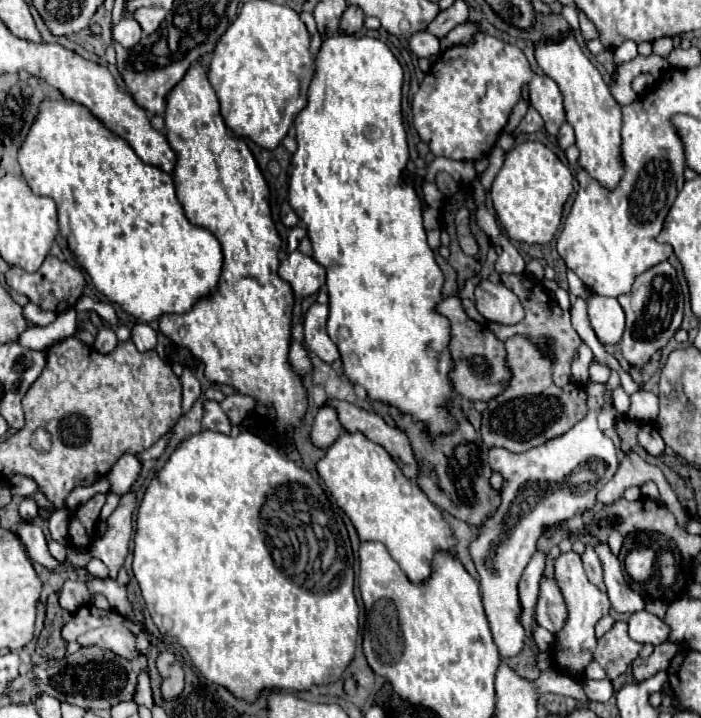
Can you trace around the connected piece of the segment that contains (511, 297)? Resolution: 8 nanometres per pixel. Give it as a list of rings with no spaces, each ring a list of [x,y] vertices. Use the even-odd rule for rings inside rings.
[[[484,280],[476,286],[476,310],[488,320],[498,324],[518,324],[524,318],[518,296],[504,284]]]

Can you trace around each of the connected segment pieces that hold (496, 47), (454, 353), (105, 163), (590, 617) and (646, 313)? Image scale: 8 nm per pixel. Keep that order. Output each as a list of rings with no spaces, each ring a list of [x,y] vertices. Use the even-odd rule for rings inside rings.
[[[478,32],[474,44],[448,48],[428,70],[412,100],[414,128],[434,156],[446,156],[450,160],[482,160],[490,154],[504,130],[514,104],[520,100],[524,82],[530,84],[534,108],[542,114],[546,130],[556,134],[562,122],[566,122],[562,94],[556,82],[548,76],[532,74],[528,60],[518,46]]]
[[[458,296],[442,298],[436,304],[436,312],[450,320],[450,344],[448,344],[448,350],[450,350],[450,358],[452,358],[452,364],[454,364],[452,372],[450,372],[452,388],[460,396],[464,396],[464,398],[468,398],[472,402],[476,402],[476,400],[488,402],[490,398],[498,396],[506,388],[506,382],[510,380],[510,372],[504,366],[506,364],[504,342],[500,342],[486,326],[470,320],[468,314],[462,308],[462,302],[460,302]]]
[[[46,100],[18,152],[22,174],[38,196],[48,196],[58,206],[62,236],[70,236],[76,262],[88,272],[92,284],[110,302],[140,322],[158,320],[164,314],[186,314],[202,298],[216,292],[222,272],[222,248],[214,234],[190,224],[176,198],[174,180],[168,172],[144,164],[130,144],[104,126],[86,106],[76,102]]]
[[[562,552],[556,558],[554,564],[556,570],[556,582],[564,594],[564,602],[568,608],[568,622],[566,626],[556,634],[556,644],[554,644],[554,662],[558,664],[558,668],[562,668],[562,672],[580,678],[582,670],[586,668],[586,662],[592,660],[592,652],[596,646],[596,638],[594,638],[594,626],[596,622],[608,614],[610,610],[610,598],[608,594],[600,592],[586,576],[580,554],[576,552]]]
[[[660,262],[648,268],[640,276],[636,276],[632,290],[628,294],[618,296],[618,302],[626,314],[626,330],[620,342],[622,356],[630,364],[642,366],[650,360],[654,352],[658,352],[662,346],[668,344],[668,340],[676,334],[676,330],[682,324],[684,296],[674,266],[670,262]]]

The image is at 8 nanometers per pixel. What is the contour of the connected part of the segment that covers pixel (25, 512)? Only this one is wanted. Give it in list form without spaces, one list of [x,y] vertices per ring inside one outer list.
[[[28,496],[28,498],[22,500],[22,504],[20,504],[20,516],[22,518],[30,518],[30,520],[34,520],[38,516],[38,504],[36,504],[36,500],[32,496]]]

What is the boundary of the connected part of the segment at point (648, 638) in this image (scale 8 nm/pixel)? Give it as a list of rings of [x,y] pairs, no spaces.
[[[646,610],[634,612],[628,620],[628,626],[630,626],[628,630],[630,638],[640,644],[658,646],[662,642],[668,642],[668,636],[670,636],[670,626],[658,616],[648,614]]]

